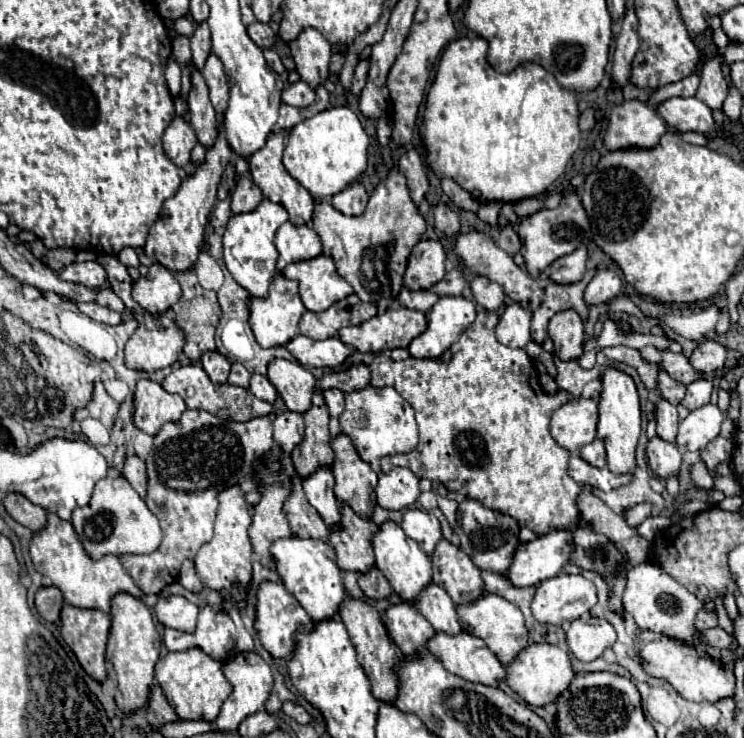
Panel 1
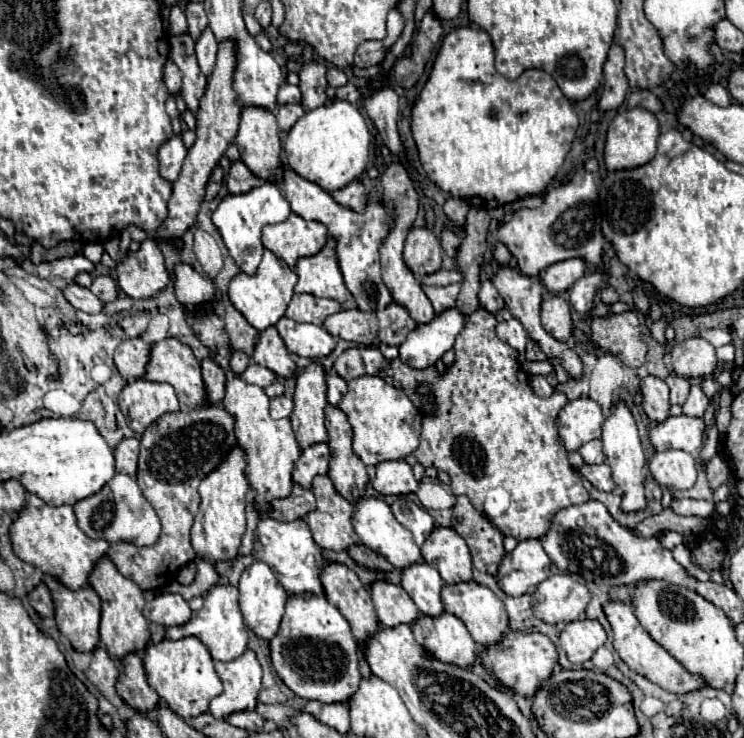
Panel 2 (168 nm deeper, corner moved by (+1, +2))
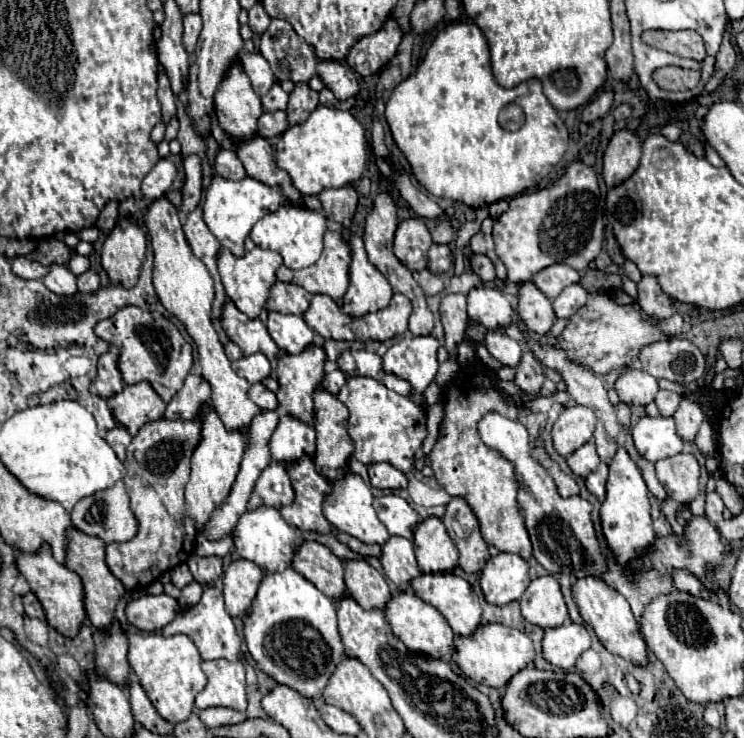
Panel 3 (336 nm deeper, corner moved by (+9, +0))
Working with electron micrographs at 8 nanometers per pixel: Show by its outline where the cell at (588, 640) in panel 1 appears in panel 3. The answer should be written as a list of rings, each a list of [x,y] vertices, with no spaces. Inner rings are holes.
[[[565,623],[545,631],[543,637],[543,655],[545,659],[561,669],[575,665],[577,657],[591,647],[591,635],[583,625]]]

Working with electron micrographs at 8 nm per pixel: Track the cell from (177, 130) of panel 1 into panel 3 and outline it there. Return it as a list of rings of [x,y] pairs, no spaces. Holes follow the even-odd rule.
[[[167,157],[159,159],[157,165],[143,179],[141,189],[143,189],[145,199],[155,201],[157,197],[163,197],[171,189],[171,183],[175,181],[175,177],[177,177],[175,163],[171,159],[167,159]]]

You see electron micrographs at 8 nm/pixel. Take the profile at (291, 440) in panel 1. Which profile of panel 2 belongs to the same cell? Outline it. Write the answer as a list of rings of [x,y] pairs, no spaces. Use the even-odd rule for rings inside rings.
[[[281,395],[281,397],[273,397],[271,399],[271,417],[273,419],[283,419],[289,417],[293,411],[293,397],[291,395]]]

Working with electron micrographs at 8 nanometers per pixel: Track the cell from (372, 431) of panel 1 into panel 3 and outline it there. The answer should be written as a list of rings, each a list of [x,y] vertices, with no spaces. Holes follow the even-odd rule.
[[[349,377],[337,399],[349,409],[349,437],[355,445],[353,457],[365,465],[391,463],[399,471],[407,473],[413,469],[413,455],[421,447],[427,435],[425,409],[413,401],[387,389],[383,383],[371,377]]]

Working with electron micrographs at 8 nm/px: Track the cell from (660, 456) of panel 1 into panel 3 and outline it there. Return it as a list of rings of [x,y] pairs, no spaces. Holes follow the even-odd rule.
[[[677,453],[655,463],[659,483],[677,503],[689,503],[699,491],[699,463],[691,453]]]

